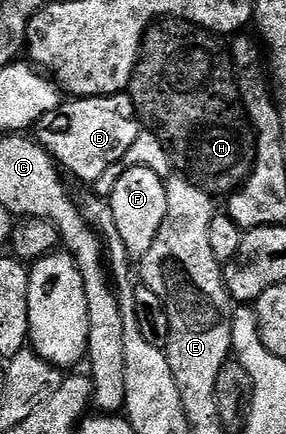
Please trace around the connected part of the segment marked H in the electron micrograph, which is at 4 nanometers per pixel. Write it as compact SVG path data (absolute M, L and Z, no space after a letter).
M160 19L148 26L147 33L144 34L144 41L140 44L140 58L136 61L136 66L132 72L132 81L129 83L127 92L132 98L136 108L136 116L151 132L155 133L156 138L164 145L165 150L170 154L173 162L177 161L181 165L183 172L198 188L211 193L213 198L227 198L244 186L244 181L253 173L256 166L256 130L252 122L245 113L244 105L240 101L240 88L236 82L236 71L232 63L229 50L219 45L217 38L213 34L200 28L199 24L193 23L188 19Z

